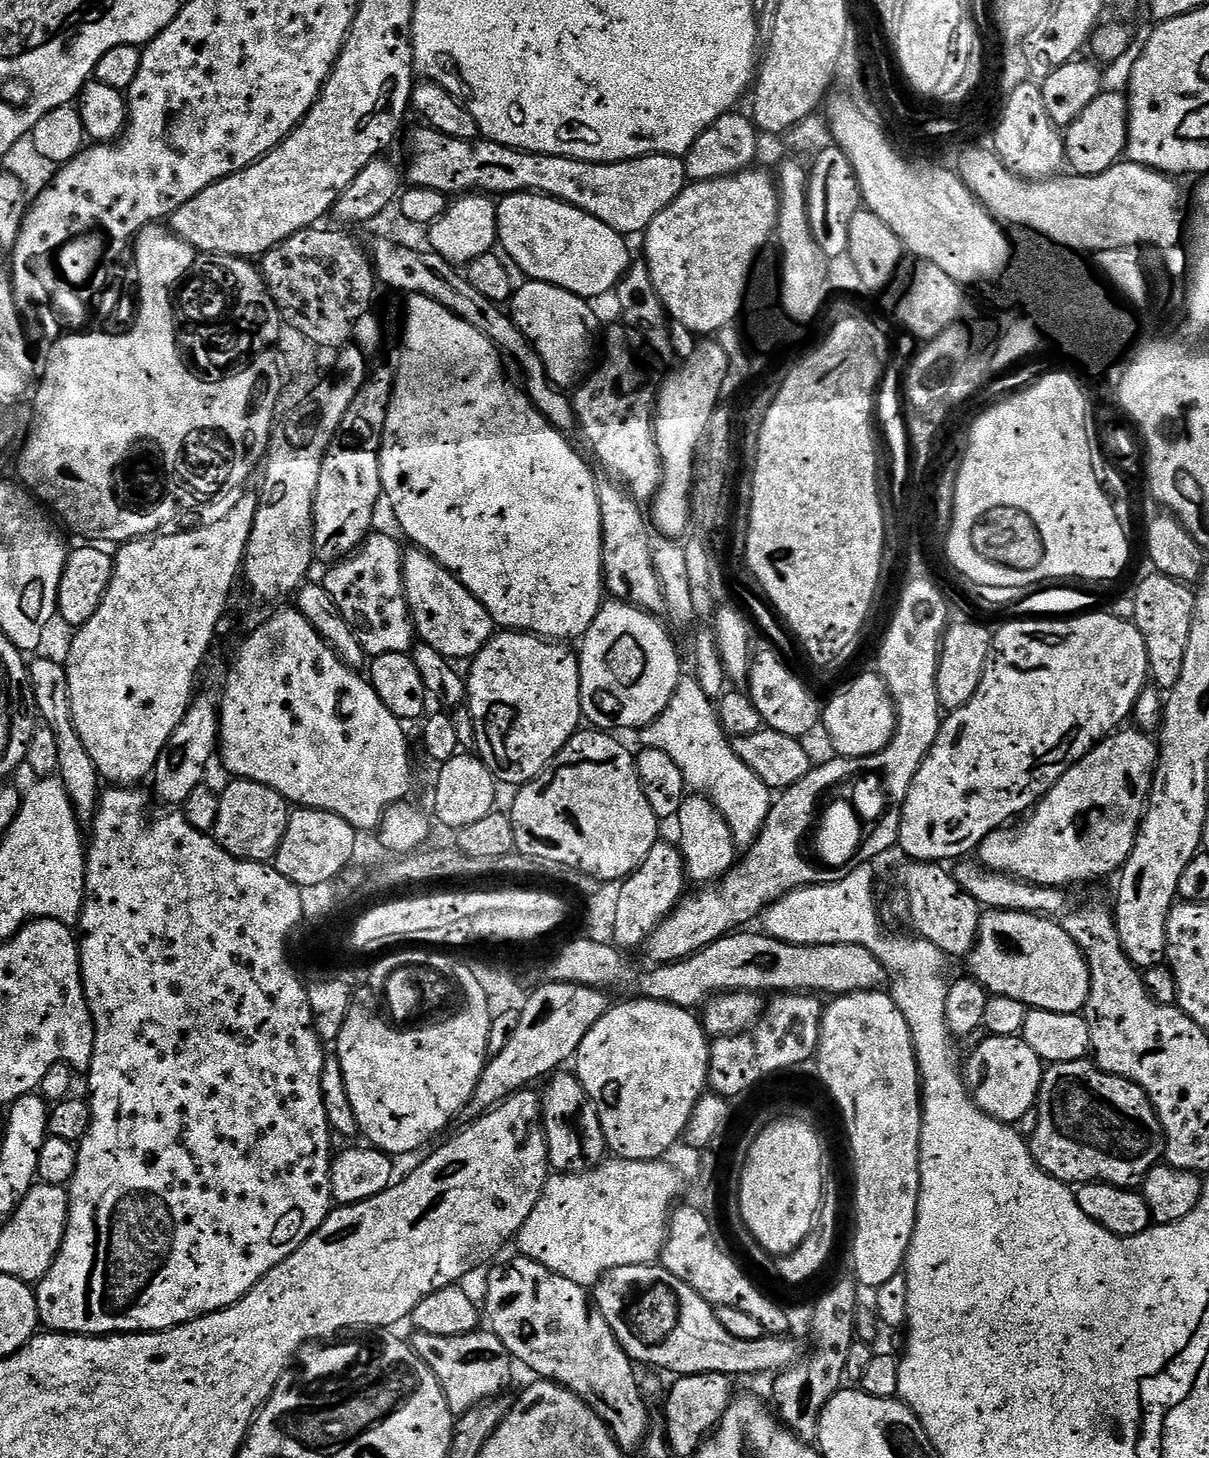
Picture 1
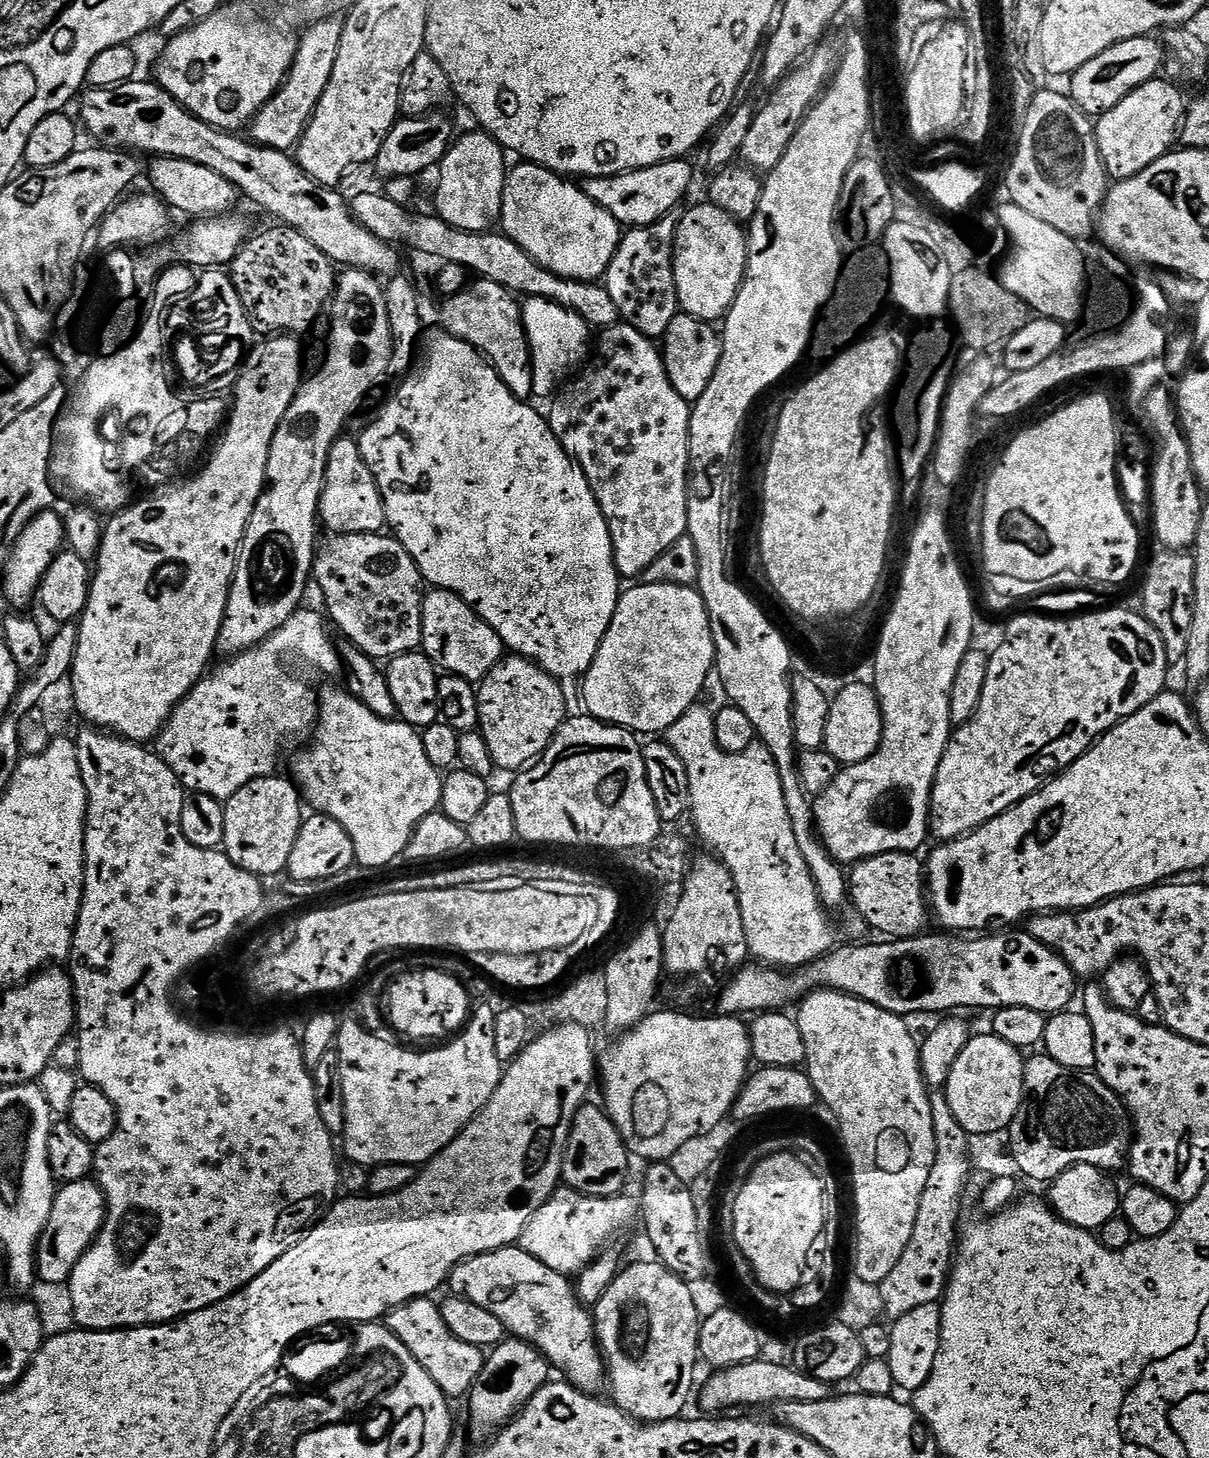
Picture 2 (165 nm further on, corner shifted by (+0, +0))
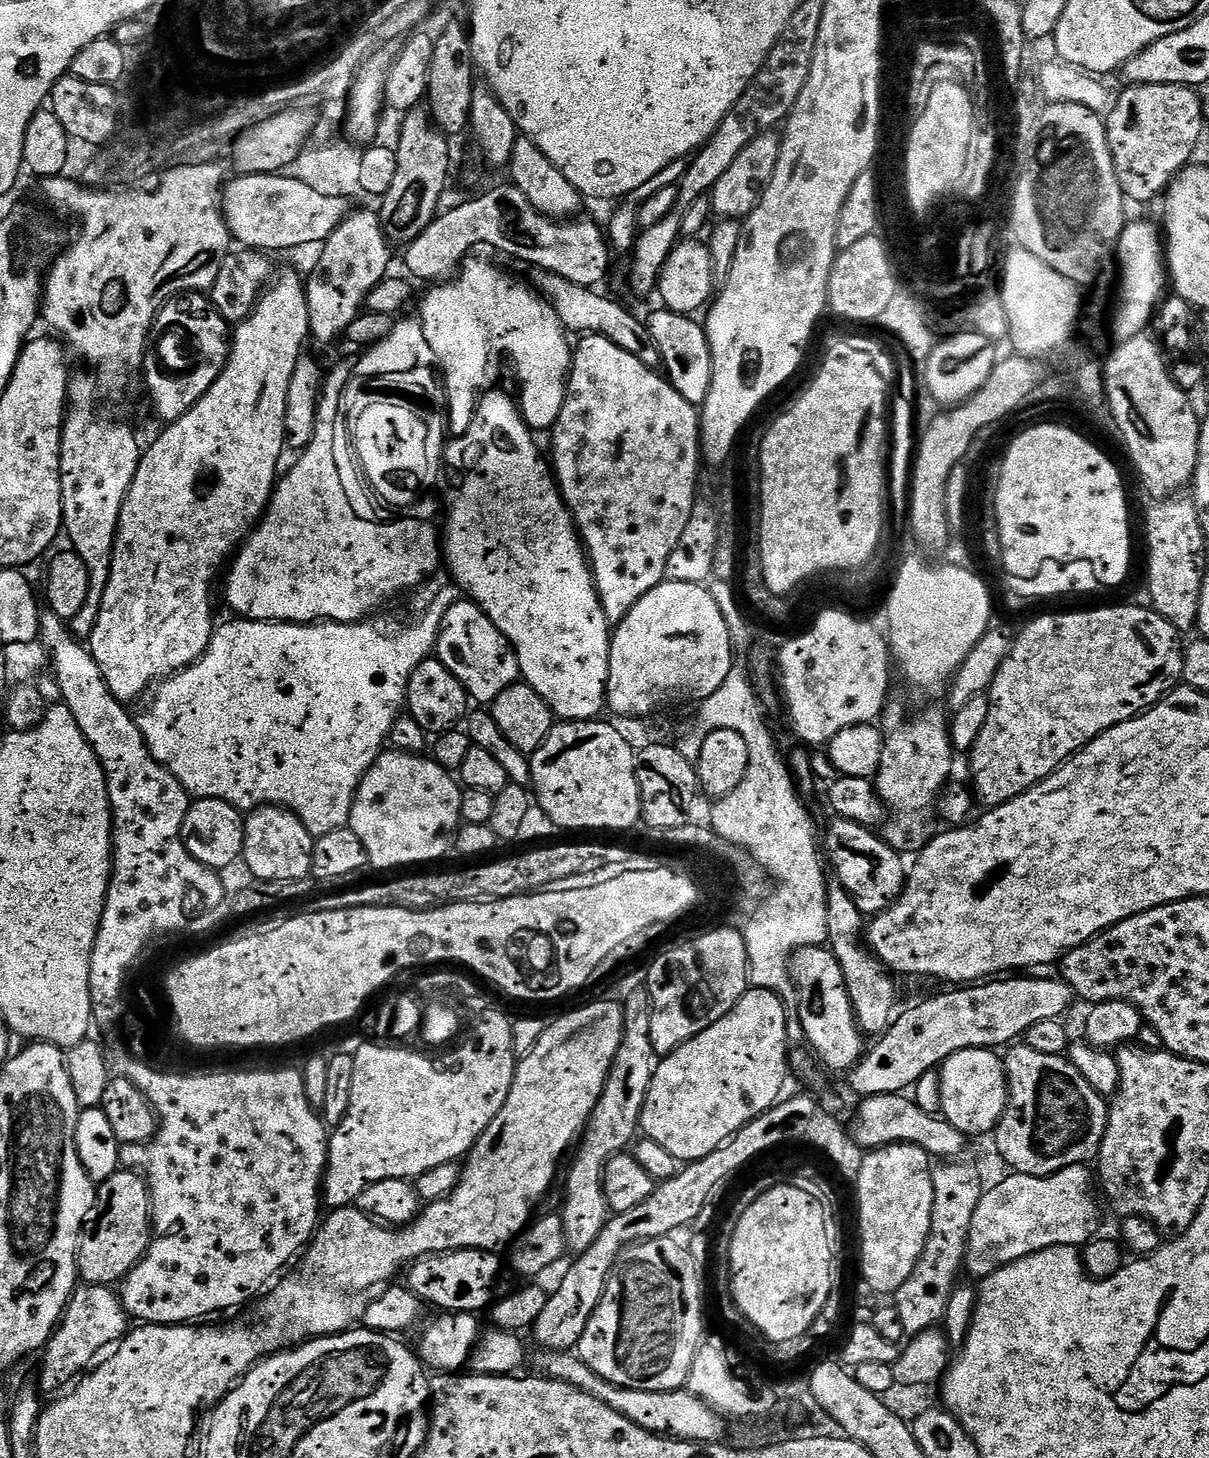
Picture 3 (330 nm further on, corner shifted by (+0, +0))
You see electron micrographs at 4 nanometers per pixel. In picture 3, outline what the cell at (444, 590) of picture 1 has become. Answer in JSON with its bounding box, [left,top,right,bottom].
[435,598,521,706]

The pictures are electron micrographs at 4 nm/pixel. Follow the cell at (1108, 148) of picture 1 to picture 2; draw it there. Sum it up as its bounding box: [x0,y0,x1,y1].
[1095,78,1186,181]

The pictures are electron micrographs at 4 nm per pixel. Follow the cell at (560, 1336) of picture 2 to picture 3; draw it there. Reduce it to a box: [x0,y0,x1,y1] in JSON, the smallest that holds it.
[406,1248,504,1314]

